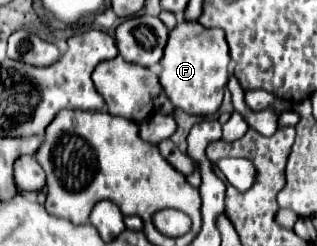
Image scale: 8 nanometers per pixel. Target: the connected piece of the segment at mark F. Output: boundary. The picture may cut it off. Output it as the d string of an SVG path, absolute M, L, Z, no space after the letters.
M180 18L178 24L170 30L168 46L160 60L160 84L164 86L166 96L174 108L182 108L190 114L214 114L222 102L224 86L228 82L228 44L224 30L204 28L200 22L190 22Z

